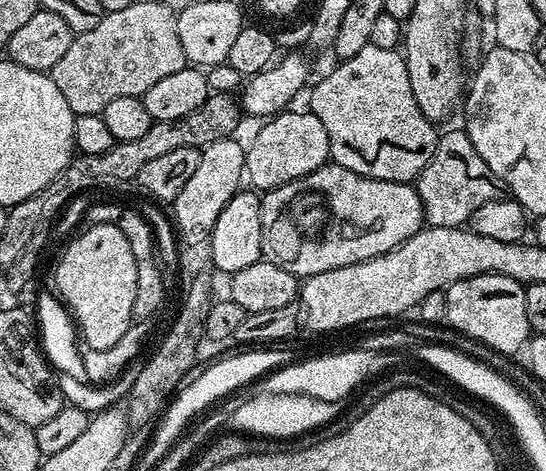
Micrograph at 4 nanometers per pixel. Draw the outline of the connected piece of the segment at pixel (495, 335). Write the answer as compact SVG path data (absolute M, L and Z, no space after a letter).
M483 273L456 281L446 290L447 324L459 333L465 333L486 343L486 347L494 351L516 355L530 340L524 291L525 286L519 281L497 273Z

